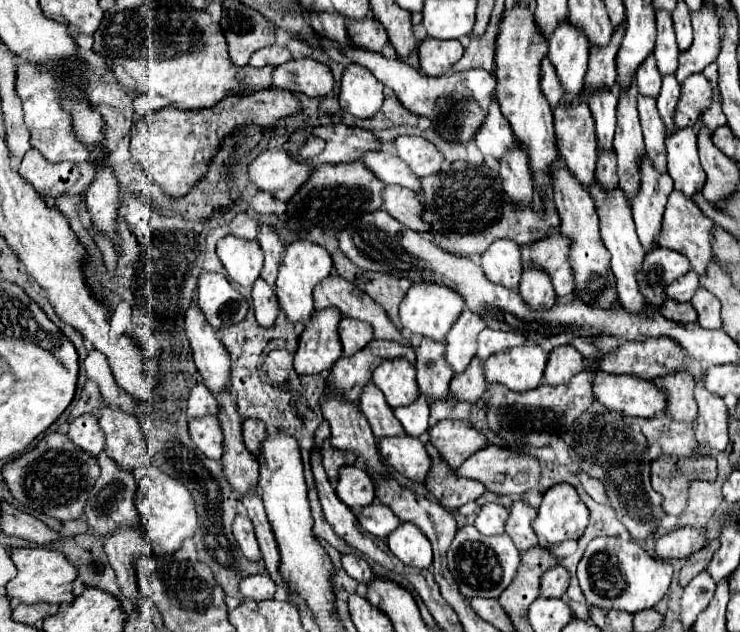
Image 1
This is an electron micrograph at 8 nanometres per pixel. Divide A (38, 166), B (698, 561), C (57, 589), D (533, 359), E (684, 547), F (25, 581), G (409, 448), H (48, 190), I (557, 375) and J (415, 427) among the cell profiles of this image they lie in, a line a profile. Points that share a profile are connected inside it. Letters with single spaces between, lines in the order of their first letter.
A H
B
C F
D
E
G
I
J

